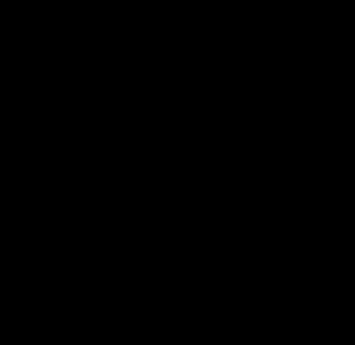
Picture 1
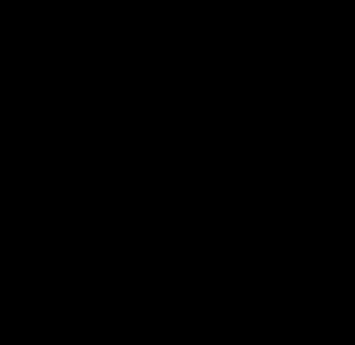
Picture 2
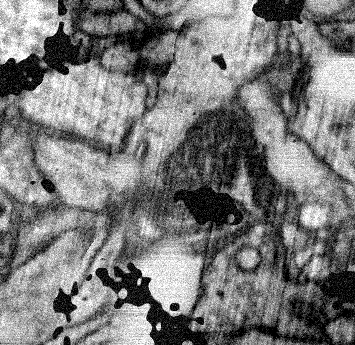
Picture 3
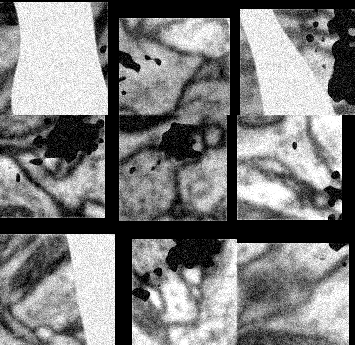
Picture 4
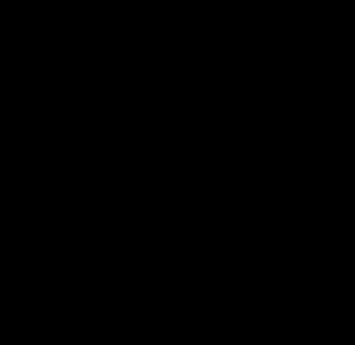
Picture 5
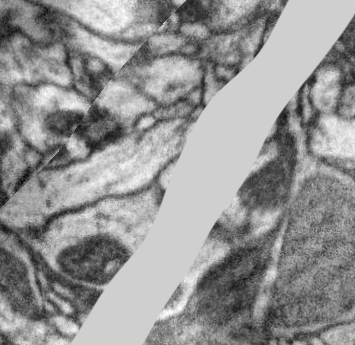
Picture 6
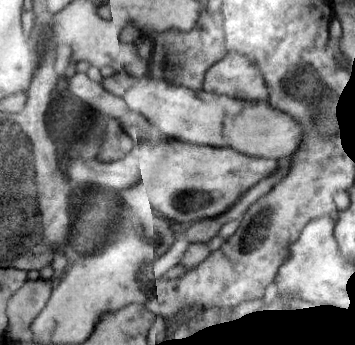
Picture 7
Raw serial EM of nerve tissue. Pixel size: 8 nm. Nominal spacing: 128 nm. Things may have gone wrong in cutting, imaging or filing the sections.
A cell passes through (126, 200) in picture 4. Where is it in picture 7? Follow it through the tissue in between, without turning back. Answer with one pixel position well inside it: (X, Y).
(267, 16)

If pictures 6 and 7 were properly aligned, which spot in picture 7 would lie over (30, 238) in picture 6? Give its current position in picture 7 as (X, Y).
(247, 172)

